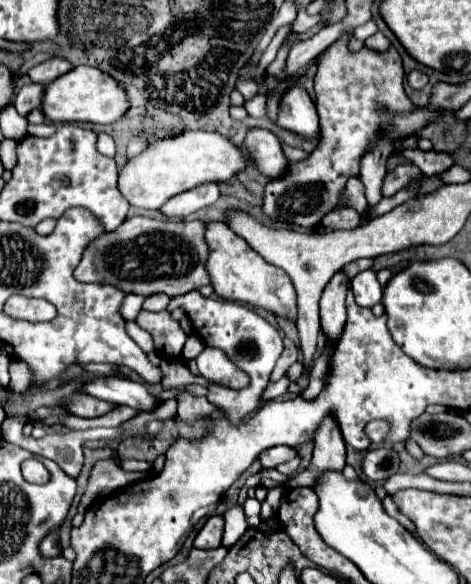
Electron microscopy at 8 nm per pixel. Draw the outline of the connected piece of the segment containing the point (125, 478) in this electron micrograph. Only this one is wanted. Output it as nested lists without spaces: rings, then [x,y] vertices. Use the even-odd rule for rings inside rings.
[[[102,459],[98,461],[92,471],[90,471],[90,477],[88,477],[88,485],[84,489],[84,495],[80,499],[80,505],[78,505],[78,513],[84,513],[100,493],[104,491],[116,491],[116,489],[122,489],[134,481],[140,481],[144,477],[148,477],[150,473],[128,473],[124,469],[118,467],[116,459]]]

